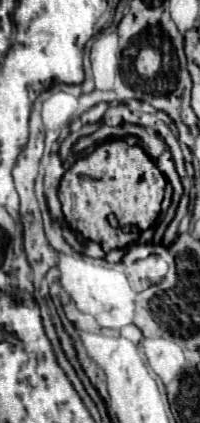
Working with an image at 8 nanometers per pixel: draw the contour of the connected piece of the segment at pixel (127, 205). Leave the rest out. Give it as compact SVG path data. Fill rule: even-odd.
M123 140L99 144L89 156L77 160L61 178L59 202L69 228L79 230L85 238L99 242L103 252L125 248L147 230L159 210L165 192L165 176L153 166L153 160L139 146L129 146ZM97 214L105 214L99 220Z

